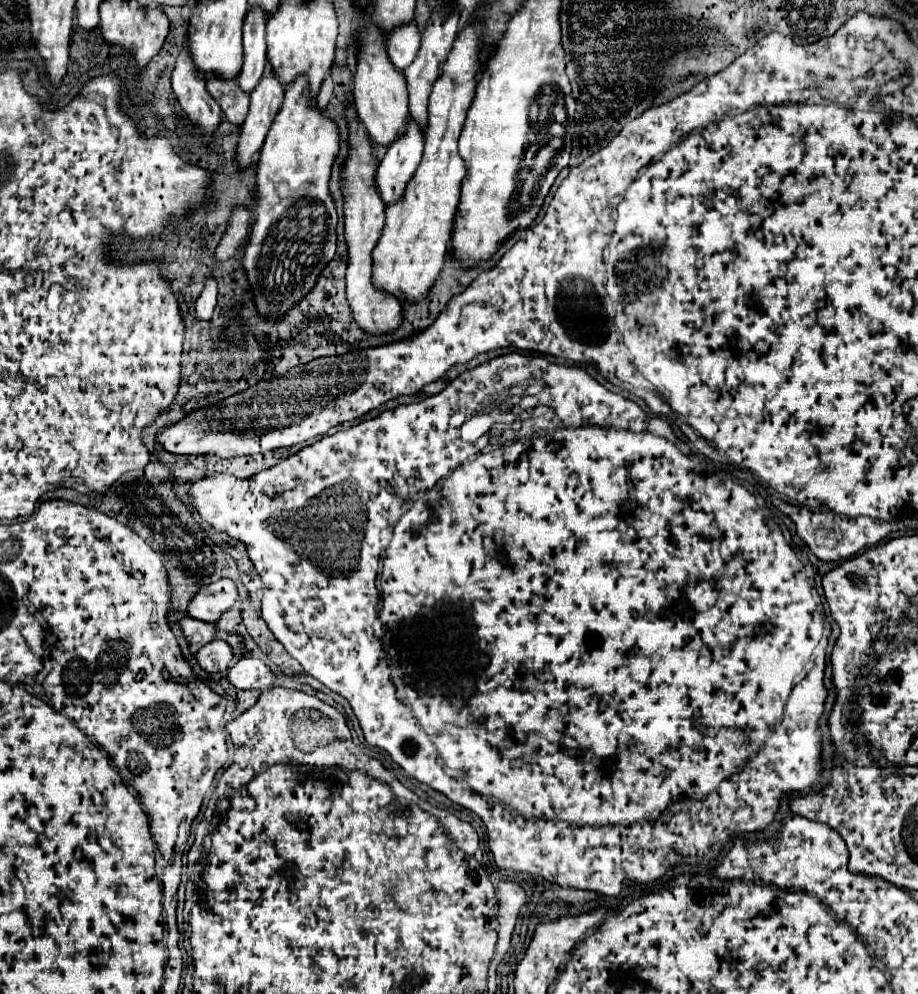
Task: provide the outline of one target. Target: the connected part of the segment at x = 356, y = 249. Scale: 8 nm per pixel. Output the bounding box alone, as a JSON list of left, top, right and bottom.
[342,107,402,333]

